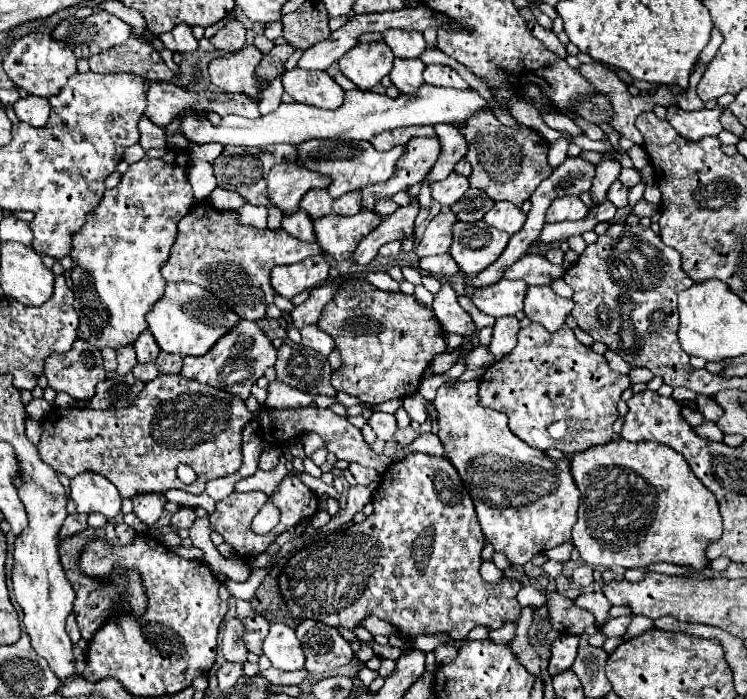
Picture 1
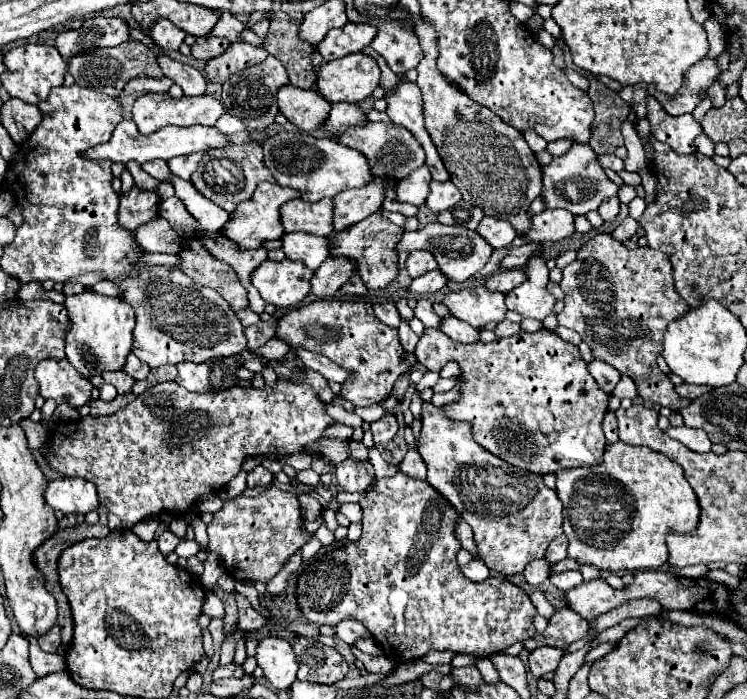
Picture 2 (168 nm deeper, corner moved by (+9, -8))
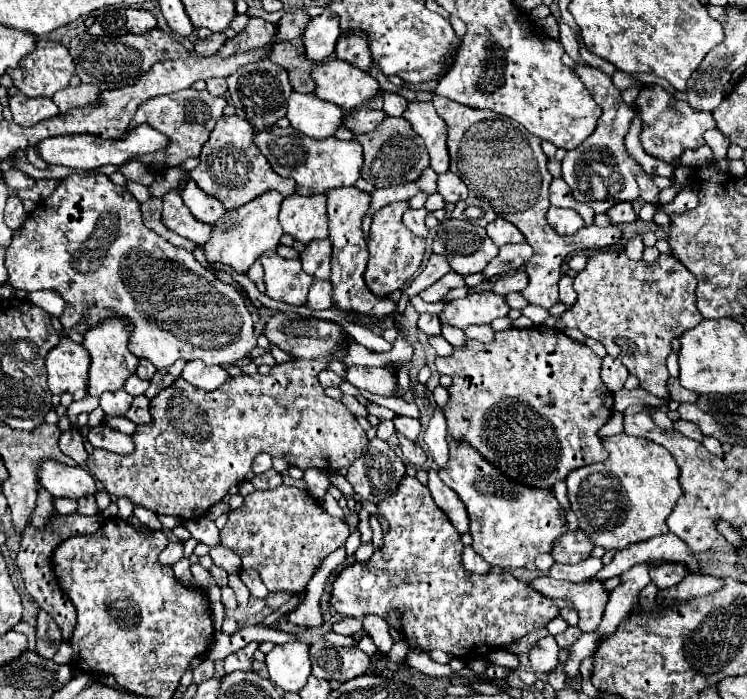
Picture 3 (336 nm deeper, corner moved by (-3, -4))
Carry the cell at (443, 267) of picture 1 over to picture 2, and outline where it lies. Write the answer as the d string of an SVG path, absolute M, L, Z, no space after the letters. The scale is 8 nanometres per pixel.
M434 269L434 271L430 271L430 273L426 273L426 275L418 277L418 279L414 279L412 285L410 285L410 293L416 295L416 297L418 295L436 293L436 291L440 291L446 285L446 281L448 279L444 279L444 275L440 275L440 271Z

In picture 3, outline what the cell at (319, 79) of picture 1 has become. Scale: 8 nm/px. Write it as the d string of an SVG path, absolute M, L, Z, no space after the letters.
M292 91L288 99L288 115L290 125L310 137L324 139L332 137L336 129L342 125L344 111L334 103L326 103L314 93L298 93Z

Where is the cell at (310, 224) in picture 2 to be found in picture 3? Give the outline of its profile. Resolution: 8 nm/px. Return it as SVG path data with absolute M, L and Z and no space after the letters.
M290 195L280 205L280 225L284 233L296 241L308 243L312 239L328 237L326 195Z

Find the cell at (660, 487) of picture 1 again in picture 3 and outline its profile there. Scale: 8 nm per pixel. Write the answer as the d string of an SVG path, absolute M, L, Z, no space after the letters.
M626 433L604 437L602 443L610 453L604 463L580 467L566 477L570 509L578 517L580 529L606 551L622 551L632 543L668 533L666 519L684 495L680 467L670 451Z

